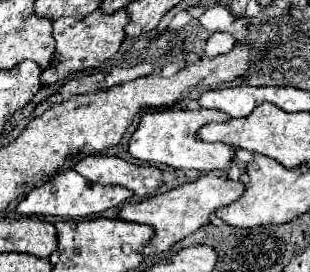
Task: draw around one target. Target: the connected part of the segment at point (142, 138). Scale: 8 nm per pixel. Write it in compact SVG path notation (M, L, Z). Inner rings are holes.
M159 110L143 114L135 134L129 140L129 154L149 164L167 164L171 168L195 168L201 172L229 170L235 158L235 148L225 144L207 144L197 138L197 130L211 122L227 122L231 116L219 110Z

